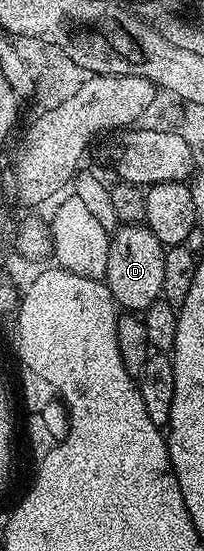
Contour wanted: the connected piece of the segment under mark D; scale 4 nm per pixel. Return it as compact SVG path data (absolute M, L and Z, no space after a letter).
M121 224L112 231L107 248L107 272L104 283L118 307L125 312L144 312L161 298L163 260L166 247L144 224Z

